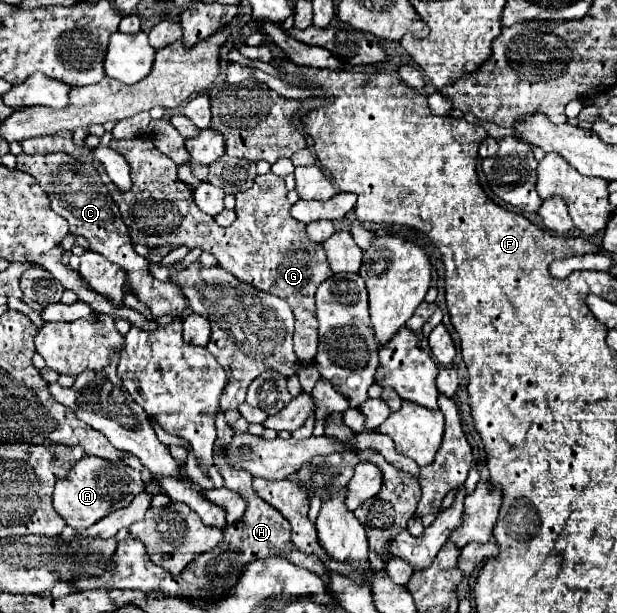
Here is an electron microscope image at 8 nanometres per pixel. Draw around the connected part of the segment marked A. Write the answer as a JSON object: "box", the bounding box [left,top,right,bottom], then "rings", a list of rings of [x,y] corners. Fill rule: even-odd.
{"box":[53,455,145,529],"rings":[[[85,455],[65,479],[57,481],[53,491],[53,507],[67,521],[69,527],[85,529],[97,523],[99,519],[107,517],[109,513],[127,507],[133,501],[133,497],[143,489],[145,483],[141,479],[141,473],[131,469],[129,465],[113,465],[111,461],[105,461],[101,457]]]}

